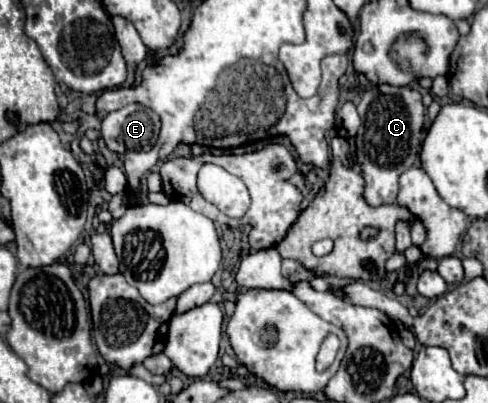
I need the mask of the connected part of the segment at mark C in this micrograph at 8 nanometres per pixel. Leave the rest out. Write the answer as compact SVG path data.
M377 85L363 93L357 111L361 115L361 127L357 131L355 143L357 163L365 181L363 197L367 205L373 207L395 203L399 193L399 175L417 161L417 155L421 151L421 131L425 123L421 93L409 87Z

